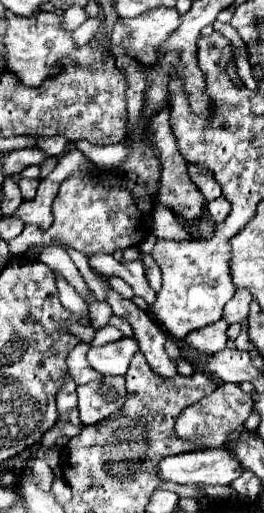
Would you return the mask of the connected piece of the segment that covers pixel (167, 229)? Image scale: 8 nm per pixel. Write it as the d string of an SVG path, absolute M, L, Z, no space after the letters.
M156 205L154 211L152 211L152 233L158 237L158 239L164 239L164 241L188 241L190 239L190 233L182 227L182 223L176 219L176 215L168 209L168 207L162 207L162 205Z

